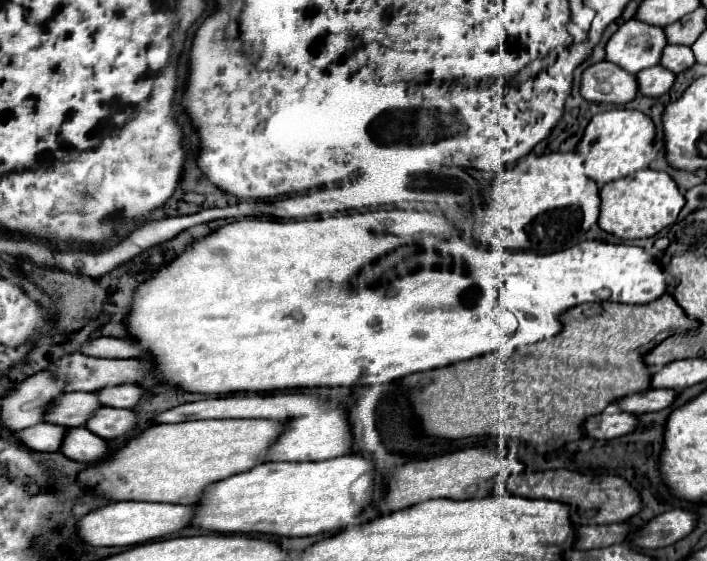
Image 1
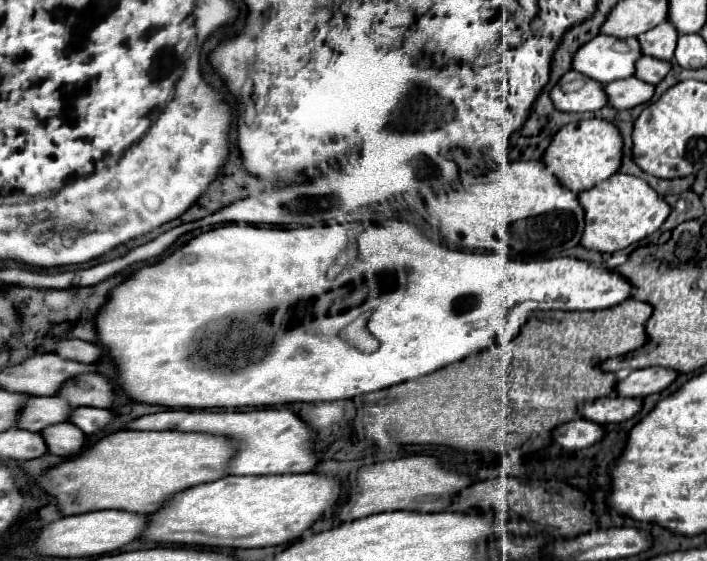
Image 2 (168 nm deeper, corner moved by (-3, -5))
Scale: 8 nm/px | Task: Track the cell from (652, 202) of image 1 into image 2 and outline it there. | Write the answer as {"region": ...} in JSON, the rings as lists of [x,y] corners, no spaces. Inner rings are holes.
{"region":[[[617,173],[613,179],[579,193],[581,205],[585,207],[585,235],[581,243],[589,249],[613,253],[629,247],[631,243],[639,243],[645,237],[653,235],[671,215],[671,207],[667,201],[649,187],[641,177]]]}

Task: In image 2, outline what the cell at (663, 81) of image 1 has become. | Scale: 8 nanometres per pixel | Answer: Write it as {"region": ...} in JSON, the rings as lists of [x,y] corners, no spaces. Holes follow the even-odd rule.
{"region":[[[637,77],[619,79],[613,83],[607,83],[607,95],[609,95],[609,107],[631,109],[635,105],[651,101],[651,97],[655,95],[655,85],[641,81]]]}

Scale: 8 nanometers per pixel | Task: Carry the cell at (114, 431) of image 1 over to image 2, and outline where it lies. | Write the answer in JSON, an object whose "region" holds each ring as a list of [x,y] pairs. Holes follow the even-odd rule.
{"region":[[[77,407],[73,411],[71,423],[75,423],[85,435],[95,435],[105,431],[113,423],[113,413],[109,409],[93,409],[93,407]]]}

